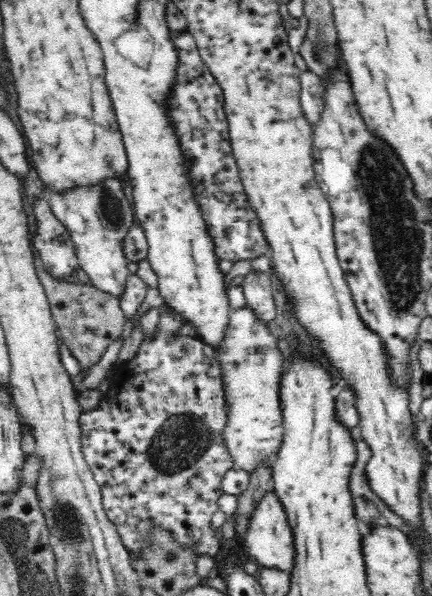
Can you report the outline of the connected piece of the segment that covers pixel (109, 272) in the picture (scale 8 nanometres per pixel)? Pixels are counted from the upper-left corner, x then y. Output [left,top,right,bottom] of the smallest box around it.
[50,182,133,301]

